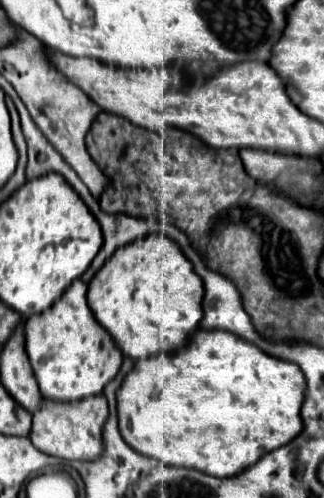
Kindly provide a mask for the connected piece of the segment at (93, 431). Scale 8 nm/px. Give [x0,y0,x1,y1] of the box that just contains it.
[31,394,109,460]

